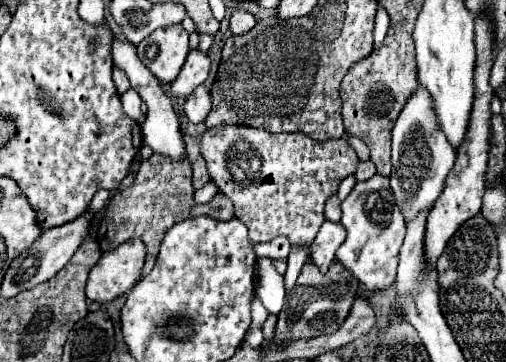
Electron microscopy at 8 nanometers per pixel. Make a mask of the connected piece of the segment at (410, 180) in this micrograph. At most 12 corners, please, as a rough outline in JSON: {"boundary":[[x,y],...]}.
{"boundary":[[428,92],[392,130],[390,186],[404,220],[432,210],[456,152]]}

